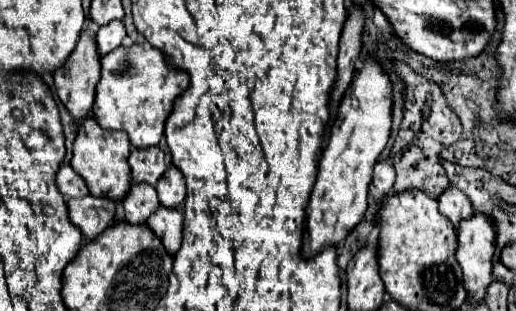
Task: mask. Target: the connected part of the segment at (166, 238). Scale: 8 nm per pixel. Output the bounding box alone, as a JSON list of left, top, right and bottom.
[146,208,182,254]

